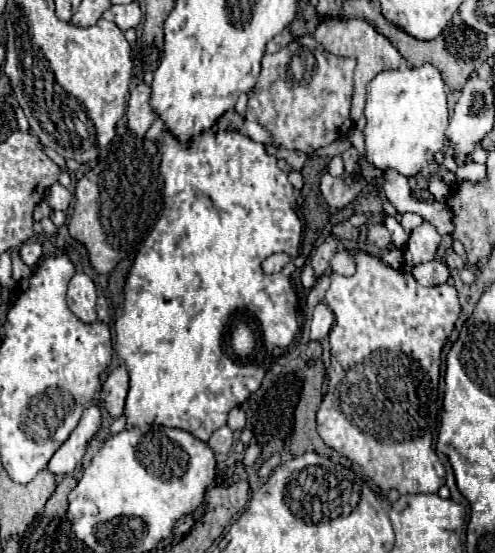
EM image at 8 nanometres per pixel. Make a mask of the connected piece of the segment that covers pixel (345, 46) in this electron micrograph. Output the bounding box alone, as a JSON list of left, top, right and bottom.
[315,18,403,120]

